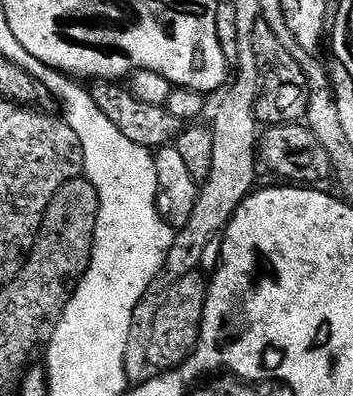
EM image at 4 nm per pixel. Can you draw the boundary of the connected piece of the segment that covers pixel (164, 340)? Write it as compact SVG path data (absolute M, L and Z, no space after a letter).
M202 273L181 276L167 287L159 303L157 320L153 324L153 340L149 344L149 367L152 371L176 370L191 353L201 332L209 282Z

